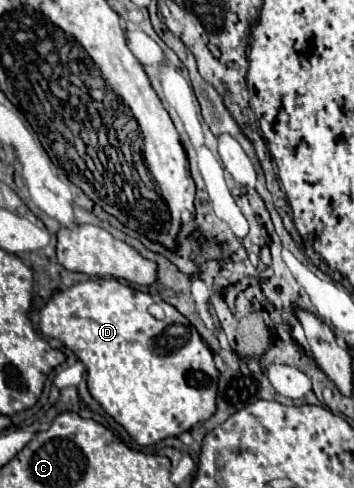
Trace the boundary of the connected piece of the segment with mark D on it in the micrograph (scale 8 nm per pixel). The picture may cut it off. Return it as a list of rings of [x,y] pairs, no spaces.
[[[96,279],[96,281],[82,281],[82,283],[76,283],[72,285],[70,289],[66,291],[58,291],[56,295],[50,297],[50,301],[42,307],[40,311],[40,331],[46,335],[46,337],[54,337],[58,339],[60,343],[64,343],[68,349],[72,349],[78,359],[86,365],[88,369],[88,389],[92,393],[92,397],[106,409],[106,413],[110,417],[114,417],[116,423],[120,423],[140,445],[154,445],[166,437],[174,437],[174,435],[180,435],[180,431],[190,431],[194,425],[210,419],[214,413],[216,413],[216,383],[218,383],[218,369],[214,365],[214,355],[210,351],[210,347],[204,343],[204,339],[200,337],[200,333],[196,331],[196,327],[184,319],[184,315],[180,315],[180,311],[176,311],[176,307],[160,301],[160,307],[164,311],[162,317],[156,317],[152,315],[150,307],[154,307],[154,299],[150,297],[150,293],[146,291],[138,291],[126,283],[120,283],[118,279]]]

